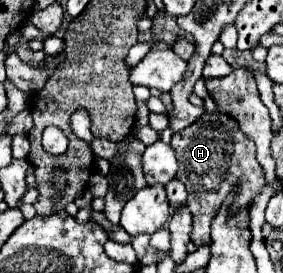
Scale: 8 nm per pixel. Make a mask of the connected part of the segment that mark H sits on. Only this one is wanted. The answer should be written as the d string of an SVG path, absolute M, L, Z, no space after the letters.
M213 112L213 114L203 114L189 128L173 134L171 148L177 154L179 160L177 178L187 188L187 206L193 214L191 240L195 246L205 246L211 242L209 236L211 222L219 212L225 196L233 190L233 186L239 184L237 192L239 204L247 204L253 202L253 198L259 194L261 186L265 184L263 168L255 158L255 144L239 130L233 118L221 112Z

